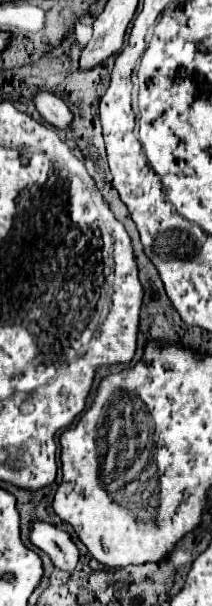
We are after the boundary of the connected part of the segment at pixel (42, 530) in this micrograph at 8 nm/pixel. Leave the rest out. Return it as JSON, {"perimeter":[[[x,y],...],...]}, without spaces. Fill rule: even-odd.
{"perimeter":[[[36,521],[30,533],[30,541],[50,555],[52,563],[62,571],[74,571],[80,559],[80,551],[72,537],[64,529]]]}

